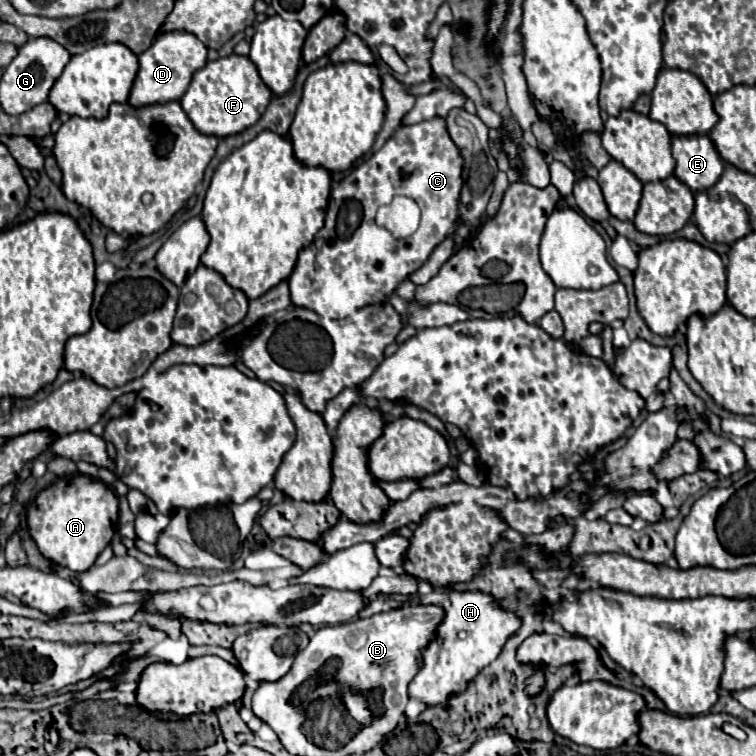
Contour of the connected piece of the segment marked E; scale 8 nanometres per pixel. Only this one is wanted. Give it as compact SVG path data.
M706 134L674 136L672 156L676 160L674 176L692 192L708 190L708 186L714 186L716 178L720 178L724 170L724 162Z

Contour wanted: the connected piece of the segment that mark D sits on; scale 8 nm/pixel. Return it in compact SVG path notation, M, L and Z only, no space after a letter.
M178 30L158 34L152 46L138 56L140 70L136 74L128 104L134 108L142 108L142 106L180 100L192 80L192 74L206 64L206 52L208 52L206 46L194 34Z

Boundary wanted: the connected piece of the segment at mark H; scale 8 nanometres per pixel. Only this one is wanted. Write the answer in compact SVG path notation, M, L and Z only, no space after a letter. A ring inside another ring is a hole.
M441 587L428 589L415 595L378 594L389 600L409 604L440 604L444 608L444 622L436 628L436 638L424 648L422 666L408 686L410 700L420 700L426 706L438 706L452 694L462 694L478 672L488 666L502 650L508 636L520 628L520 618L502 610L492 596L482 592L446 592Z

